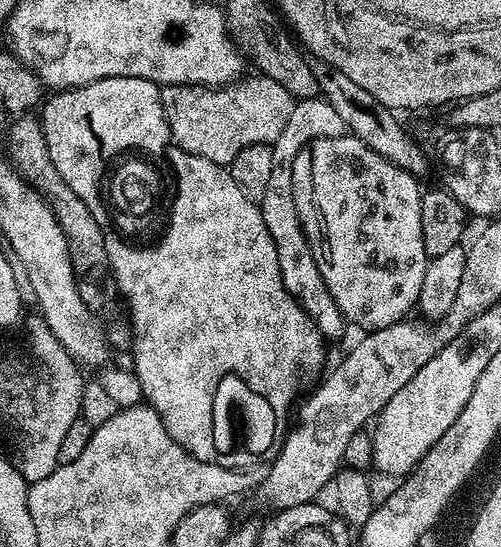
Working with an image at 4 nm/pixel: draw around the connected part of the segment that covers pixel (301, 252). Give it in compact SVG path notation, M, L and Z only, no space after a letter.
M326 99L297 101L292 114L288 114L288 123L284 125L280 138L276 138L273 142L272 179L268 182L268 186L264 190L264 198L260 202L264 226L268 226L268 234L272 234L272 242L276 242L276 258L280 261L280 274L284 286L288 290L288 294L292 294L294 299L301 304L303 310L309 314L314 325L317 326L318 331L326 338L336 335L341 330L342 324L344 325L344 317L342 311L336 306L332 294L328 294L328 286L324 286L324 278L320 278L320 266L316 266L316 258L312 254L310 243L302 229L298 213L298 196L292 190L292 166L296 162L296 154L307 151L313 141L320 140L324 136L344 136L347 135L347 132L343 119L336 114L335 107L330 106Z

